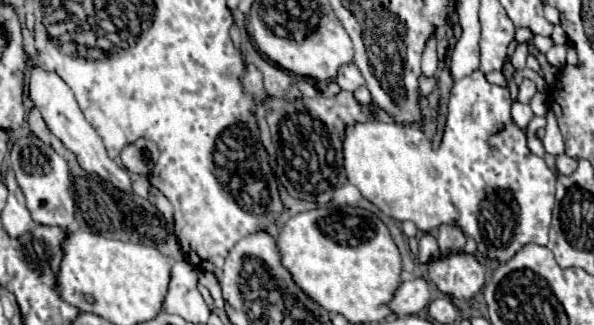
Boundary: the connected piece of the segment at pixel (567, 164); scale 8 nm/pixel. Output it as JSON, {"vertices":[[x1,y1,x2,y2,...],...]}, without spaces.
{"vertices":[[557,155,557,169,561,175,571,175,577,169,577,161,567,155]]}

